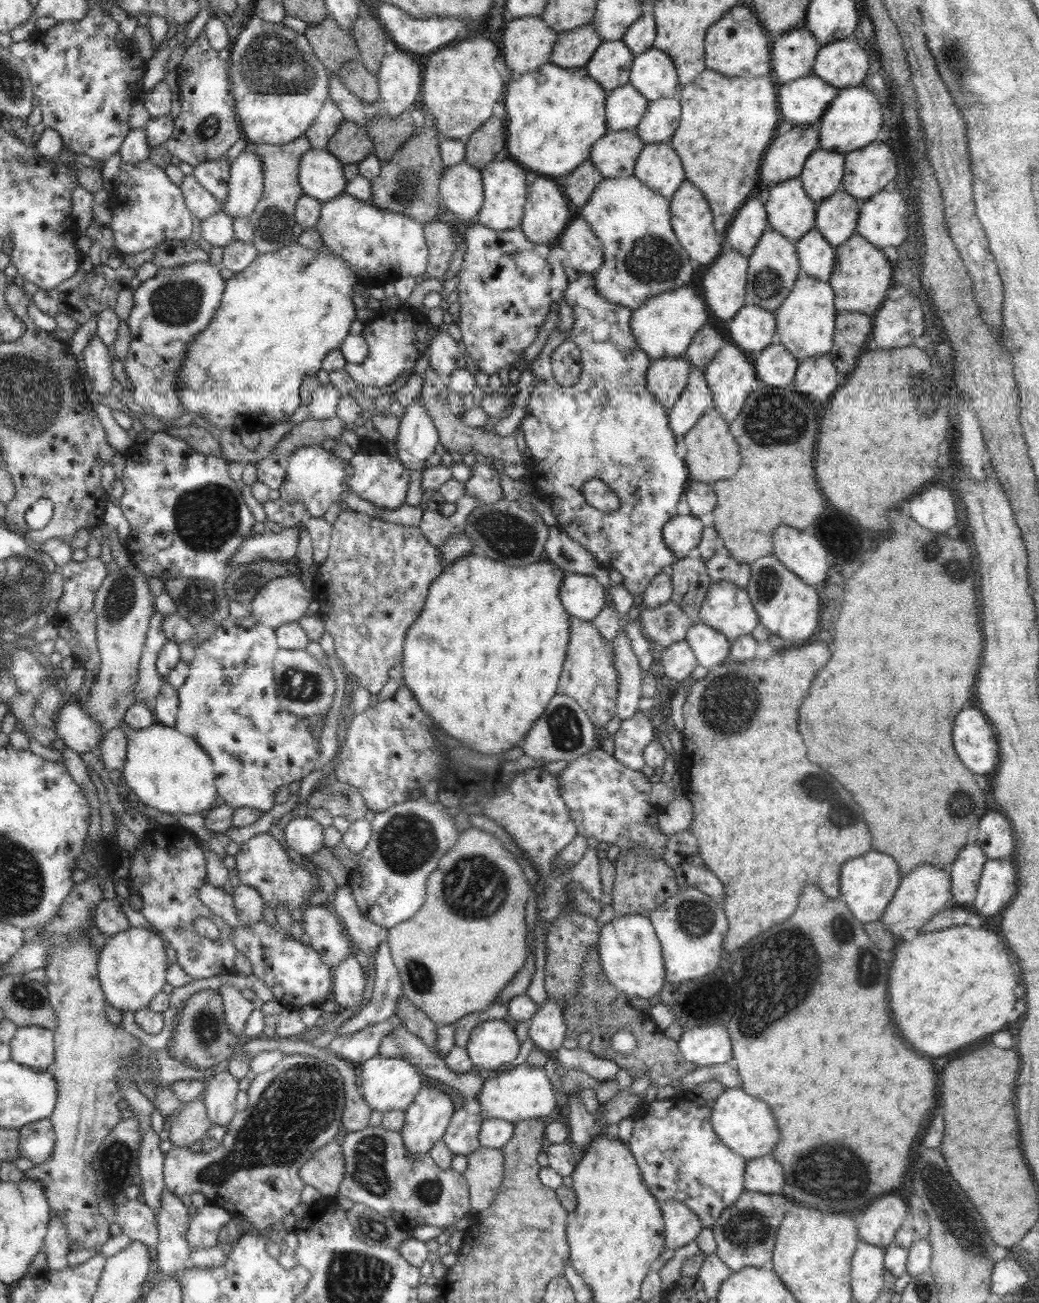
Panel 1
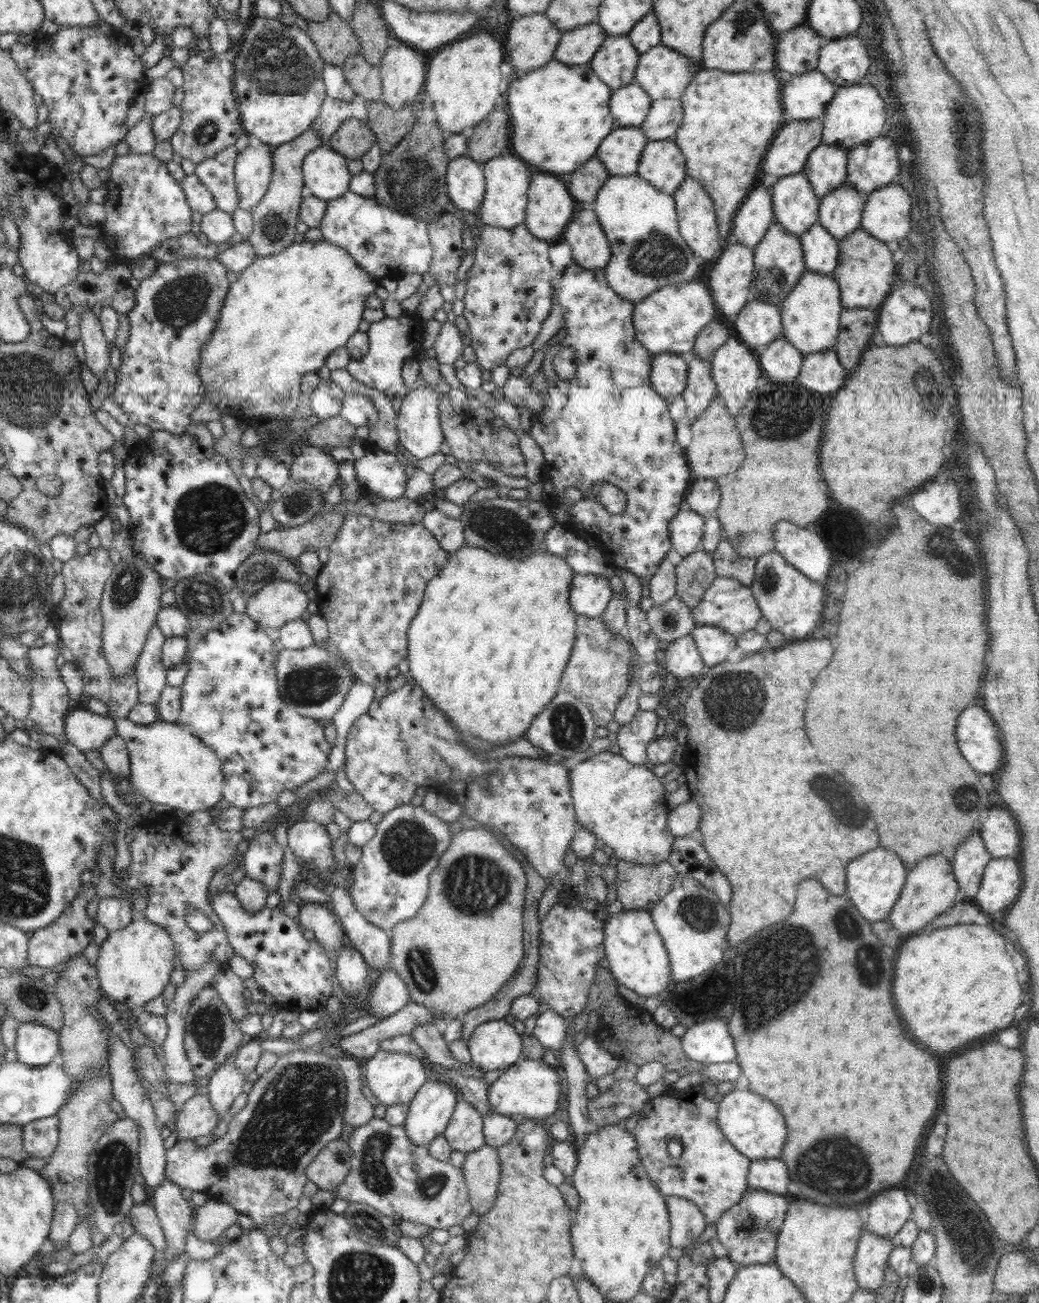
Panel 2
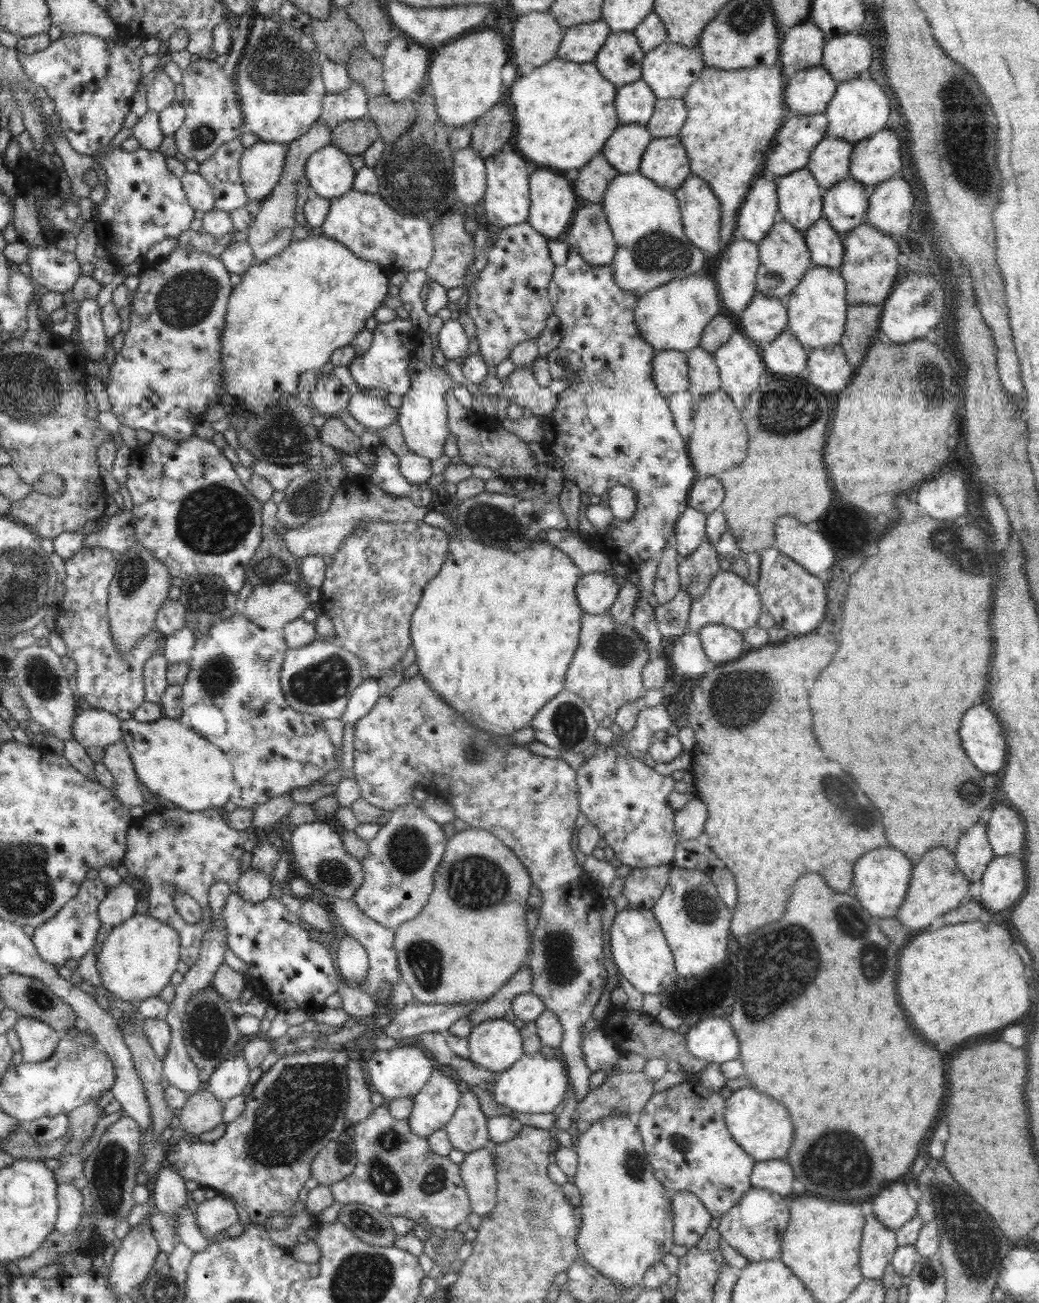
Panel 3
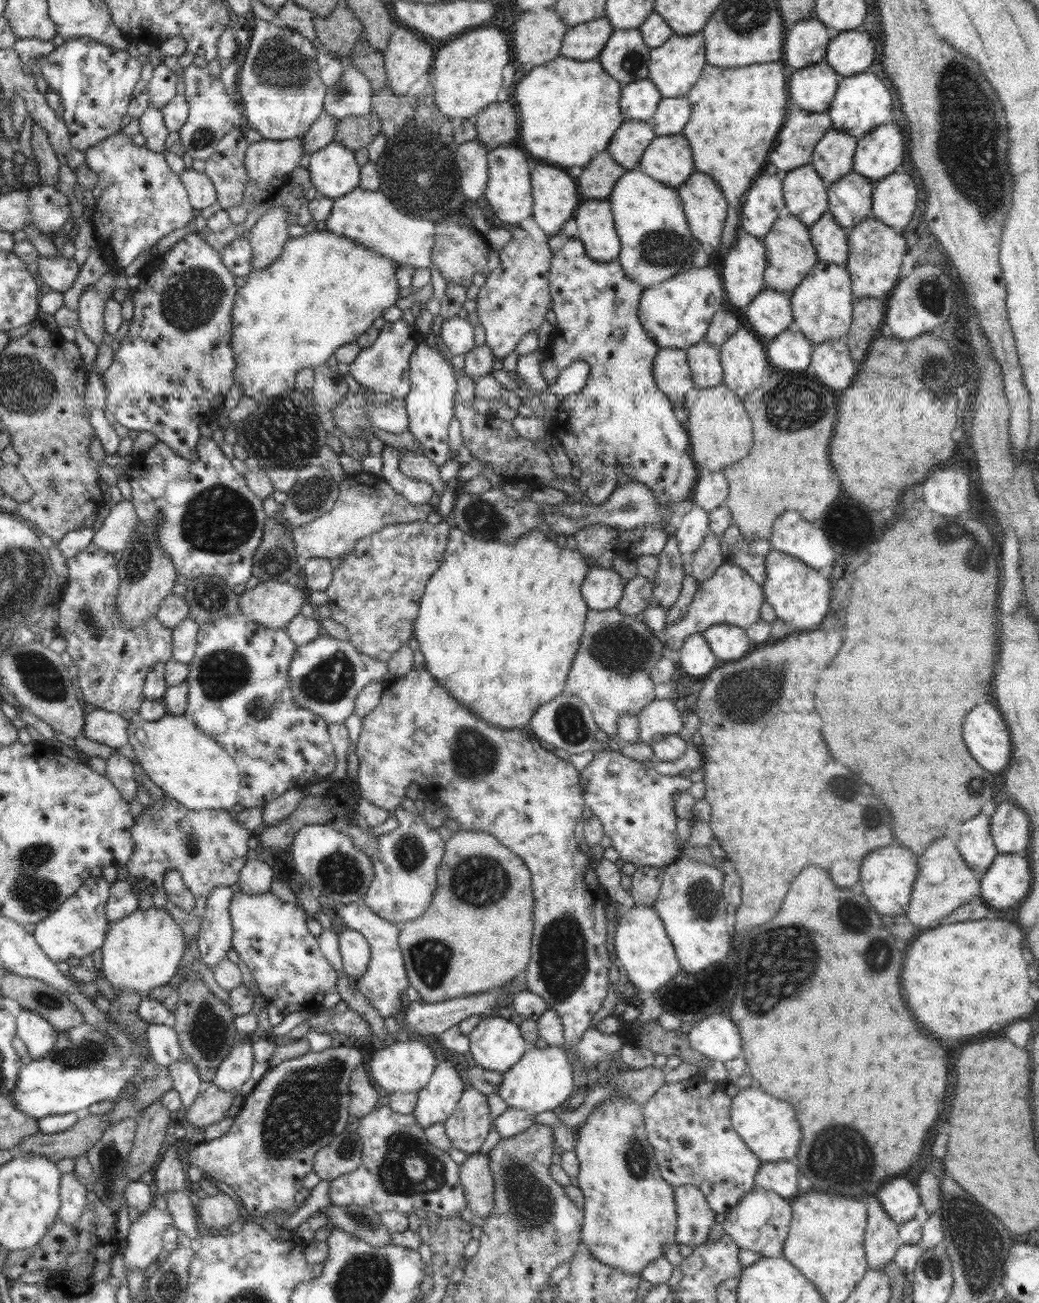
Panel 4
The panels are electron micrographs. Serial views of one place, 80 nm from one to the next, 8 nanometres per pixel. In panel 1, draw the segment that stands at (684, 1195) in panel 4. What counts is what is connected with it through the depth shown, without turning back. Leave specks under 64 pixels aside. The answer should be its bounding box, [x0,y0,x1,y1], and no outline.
[659,1200,703,1249]

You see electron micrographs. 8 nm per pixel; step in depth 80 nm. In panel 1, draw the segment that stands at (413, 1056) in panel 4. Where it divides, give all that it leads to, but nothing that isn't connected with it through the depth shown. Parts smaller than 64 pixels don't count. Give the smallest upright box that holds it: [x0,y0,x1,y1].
[358,1053,424,1112]

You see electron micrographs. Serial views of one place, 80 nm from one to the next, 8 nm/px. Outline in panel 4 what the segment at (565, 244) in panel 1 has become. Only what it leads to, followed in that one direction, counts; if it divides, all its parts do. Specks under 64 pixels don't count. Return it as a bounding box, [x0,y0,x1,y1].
[575,198,621,262]

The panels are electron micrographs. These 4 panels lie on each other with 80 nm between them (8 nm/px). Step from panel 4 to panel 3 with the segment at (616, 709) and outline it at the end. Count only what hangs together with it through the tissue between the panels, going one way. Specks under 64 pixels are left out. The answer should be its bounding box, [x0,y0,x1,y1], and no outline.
[563,612,656,728]

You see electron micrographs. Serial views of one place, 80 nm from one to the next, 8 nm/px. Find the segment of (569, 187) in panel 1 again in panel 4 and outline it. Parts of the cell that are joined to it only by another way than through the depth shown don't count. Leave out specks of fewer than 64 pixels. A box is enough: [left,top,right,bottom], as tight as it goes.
[576,152,627,200]

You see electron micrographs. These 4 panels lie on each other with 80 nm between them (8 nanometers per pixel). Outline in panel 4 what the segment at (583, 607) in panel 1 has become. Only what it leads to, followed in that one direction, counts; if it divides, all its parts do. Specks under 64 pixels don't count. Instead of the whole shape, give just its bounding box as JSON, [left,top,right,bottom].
[581,566,622,610]

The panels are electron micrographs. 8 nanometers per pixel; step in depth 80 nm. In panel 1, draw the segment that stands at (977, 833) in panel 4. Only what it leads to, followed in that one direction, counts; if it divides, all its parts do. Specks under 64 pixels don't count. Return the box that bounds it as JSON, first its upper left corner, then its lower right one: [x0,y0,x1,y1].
[948,843,987,907]

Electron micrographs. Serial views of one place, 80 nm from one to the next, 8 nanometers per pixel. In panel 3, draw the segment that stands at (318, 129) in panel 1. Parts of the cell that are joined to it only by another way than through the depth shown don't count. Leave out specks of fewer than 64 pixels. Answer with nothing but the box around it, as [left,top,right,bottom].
[320,80,369,129]

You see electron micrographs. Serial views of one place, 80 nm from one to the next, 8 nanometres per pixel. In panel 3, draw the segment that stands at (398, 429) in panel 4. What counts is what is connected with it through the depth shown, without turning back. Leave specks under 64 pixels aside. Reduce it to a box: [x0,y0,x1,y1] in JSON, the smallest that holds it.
[350,392,399,431]

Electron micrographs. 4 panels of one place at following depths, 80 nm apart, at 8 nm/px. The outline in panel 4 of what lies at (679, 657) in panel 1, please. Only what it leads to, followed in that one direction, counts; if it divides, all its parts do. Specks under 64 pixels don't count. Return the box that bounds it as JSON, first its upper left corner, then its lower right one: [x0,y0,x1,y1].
[678,634,721,678]

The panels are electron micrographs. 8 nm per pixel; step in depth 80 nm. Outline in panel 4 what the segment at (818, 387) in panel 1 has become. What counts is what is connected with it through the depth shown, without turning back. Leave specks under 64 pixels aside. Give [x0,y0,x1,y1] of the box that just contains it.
[808,339,858,390]

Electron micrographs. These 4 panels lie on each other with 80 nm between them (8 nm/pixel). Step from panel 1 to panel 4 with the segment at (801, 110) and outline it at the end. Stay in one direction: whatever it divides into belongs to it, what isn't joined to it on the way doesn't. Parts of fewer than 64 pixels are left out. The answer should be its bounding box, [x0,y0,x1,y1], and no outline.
[787,60,840,112]

